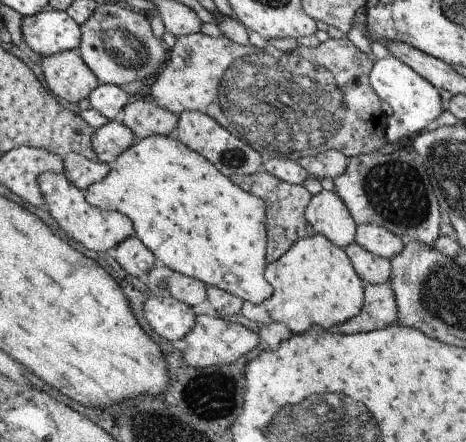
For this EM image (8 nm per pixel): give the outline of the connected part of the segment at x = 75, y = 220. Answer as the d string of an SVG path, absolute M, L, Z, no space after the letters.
M43 172L38 177L38 182L45 198L44 207L70 238L74 238L86 248L94 252L106 252L110 248L116 248L124 239L135 236L133 222L128 216L118 211L105 211L88 204L84 191L74 186L64 173Z

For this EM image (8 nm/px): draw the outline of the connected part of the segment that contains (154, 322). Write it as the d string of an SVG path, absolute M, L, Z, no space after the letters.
M151 296L145 301L143 313L148 324L167 341L183 339L196 322L196 313L188 303L175 298Z

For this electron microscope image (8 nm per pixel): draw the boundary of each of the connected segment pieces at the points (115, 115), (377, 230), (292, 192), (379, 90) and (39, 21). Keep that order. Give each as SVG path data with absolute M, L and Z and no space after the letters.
M99 83L94 90L90 91L88 100L94 110L98 110L109 121L114 121L120 118L121 110L130 102L130 98L133 98L129 95L124 87L110 83Z
M375 224L357 225L355 242L372 254L389 259L400 254L405 245L405 240L397 234Z
M261 169L251 175L234 176L231 179L246 192L261 198L266 203L267 224L267 264L278 260L298 240L311 237L316 232L305 217L305 208L308 206L311 194L303 185L291 185L268 171Z
M390 54L373 63L369 83L381 100L388 102L392 108L392 113L387 118L386 131L390 143L397 142L404 135L422 133L444 112L439 88Z
M50 8L34 16L23 16L21 31L26 44L42 57L78 50L81 41L80 25L66 11Z

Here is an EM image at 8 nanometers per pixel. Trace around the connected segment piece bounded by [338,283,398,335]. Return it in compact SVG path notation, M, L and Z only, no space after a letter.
M389 283L366 284L360 314L339 324L338 332L349 335L383 329L397 322L397 314L396 297Z

